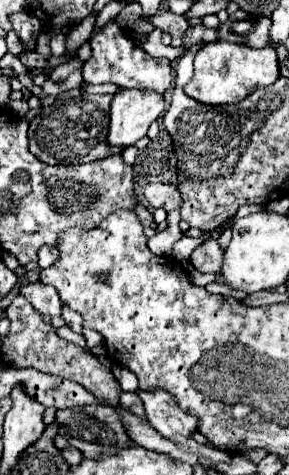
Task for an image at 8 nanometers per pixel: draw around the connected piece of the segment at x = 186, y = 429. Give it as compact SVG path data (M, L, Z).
M137 389L137 395L143 401L147 421L165 437L173 435L191 435L191 431L197 431L197 419L183 413L173 397L167 391L141 391Z

